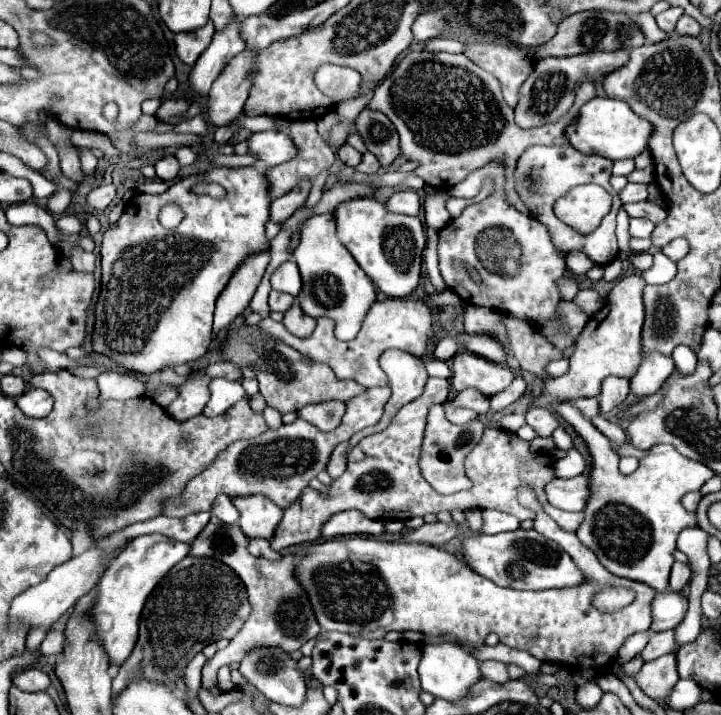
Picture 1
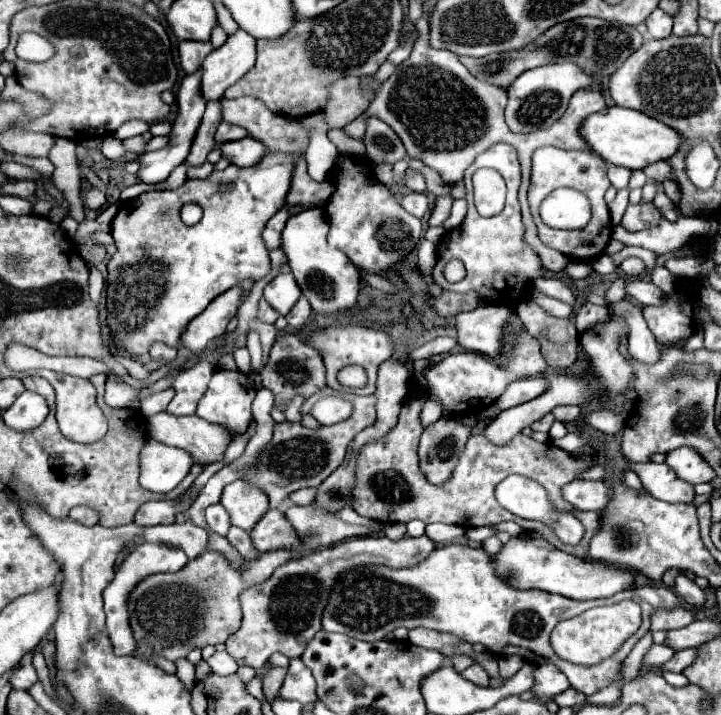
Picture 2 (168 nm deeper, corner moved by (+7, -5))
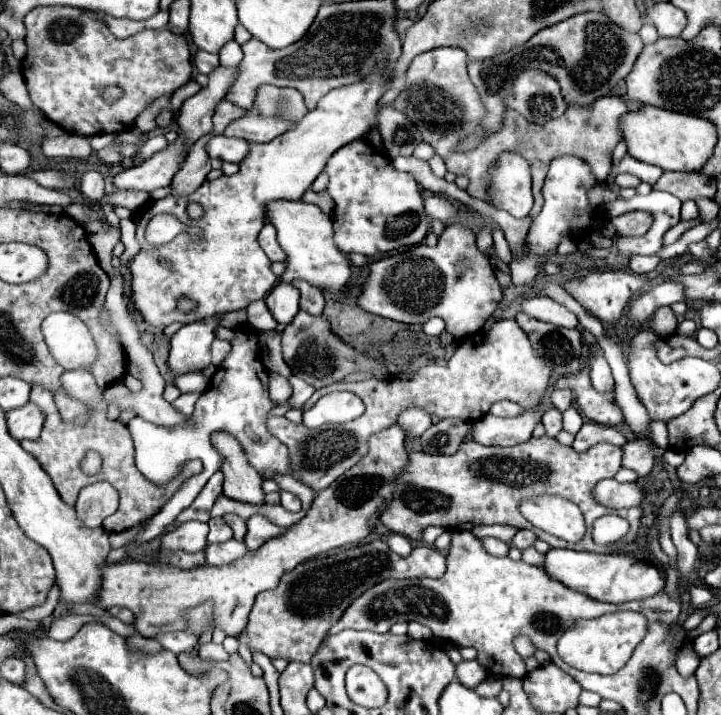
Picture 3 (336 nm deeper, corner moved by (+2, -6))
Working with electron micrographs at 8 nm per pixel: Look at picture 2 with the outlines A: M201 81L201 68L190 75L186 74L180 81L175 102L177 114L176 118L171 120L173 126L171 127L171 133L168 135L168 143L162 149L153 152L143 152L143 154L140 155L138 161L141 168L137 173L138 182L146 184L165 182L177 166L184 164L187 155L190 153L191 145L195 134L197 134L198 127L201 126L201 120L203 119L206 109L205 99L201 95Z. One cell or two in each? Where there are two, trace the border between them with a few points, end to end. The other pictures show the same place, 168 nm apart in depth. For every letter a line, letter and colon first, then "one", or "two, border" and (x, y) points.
A: one

